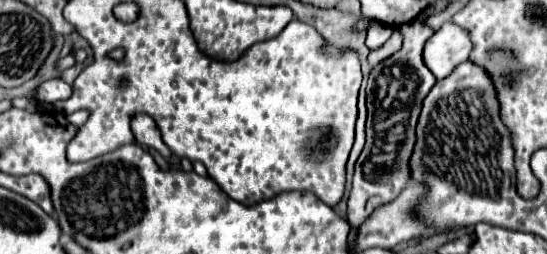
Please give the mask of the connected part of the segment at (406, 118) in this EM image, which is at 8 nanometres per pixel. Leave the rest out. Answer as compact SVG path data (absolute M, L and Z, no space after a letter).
M419 19L405 23L399 27L403 35L403 47L379 67L373 67L367 83L367 143L361 151L361 157L355 163L355 177L367 175L367 179L355 179L353 183L361 183L361 197L353 197L355 187L351 189L351 197L347 201L347 217L349 223L363 223L377 207L391 203L411 181L411 149L415 147L415 125L421 113L421 103L435 85L433 73L423 63L423 45L433 35L433 31L421 23Z

